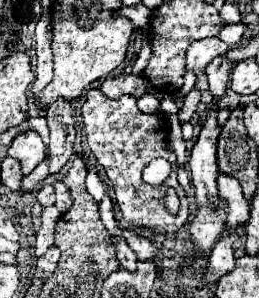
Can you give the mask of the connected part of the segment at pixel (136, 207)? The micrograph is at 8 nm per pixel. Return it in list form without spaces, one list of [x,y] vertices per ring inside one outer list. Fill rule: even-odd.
[[[95,88],[95,90],[89,90],[85,96],[83,122],[85,122],[85,130],[87,130],[87,138],[89,138],[89,148],[95,154],[95,158],[99,160],[99,164],[105,168],[105,172],[115,188],[115,200],[121,208],[123,218],[127,222],[135,222],[135,224],[143,226],[145,230],[161,232],[165,236],[175,236],[175,232],[187,224],[187,216],[189,216],[187,196],[185,196],[185,190],[177,182],[175,170],[169,174],[169,178],[161,186],[145,184],[141,178],[143,168],[153,158],[161,156],[161,158],[167,158],[171,164],[177,162],[175,154],[165,148],[165,140],[169,134],[169,126],[167,126],[165,116],[143,114],[137,108],[133,96],[125,94],[117,100],[111,100],[99,88]],[[167,188],[175,188],[175,192],[181,200],[177,214],[171,214],[165,208],[163,198],[165,198]]]

